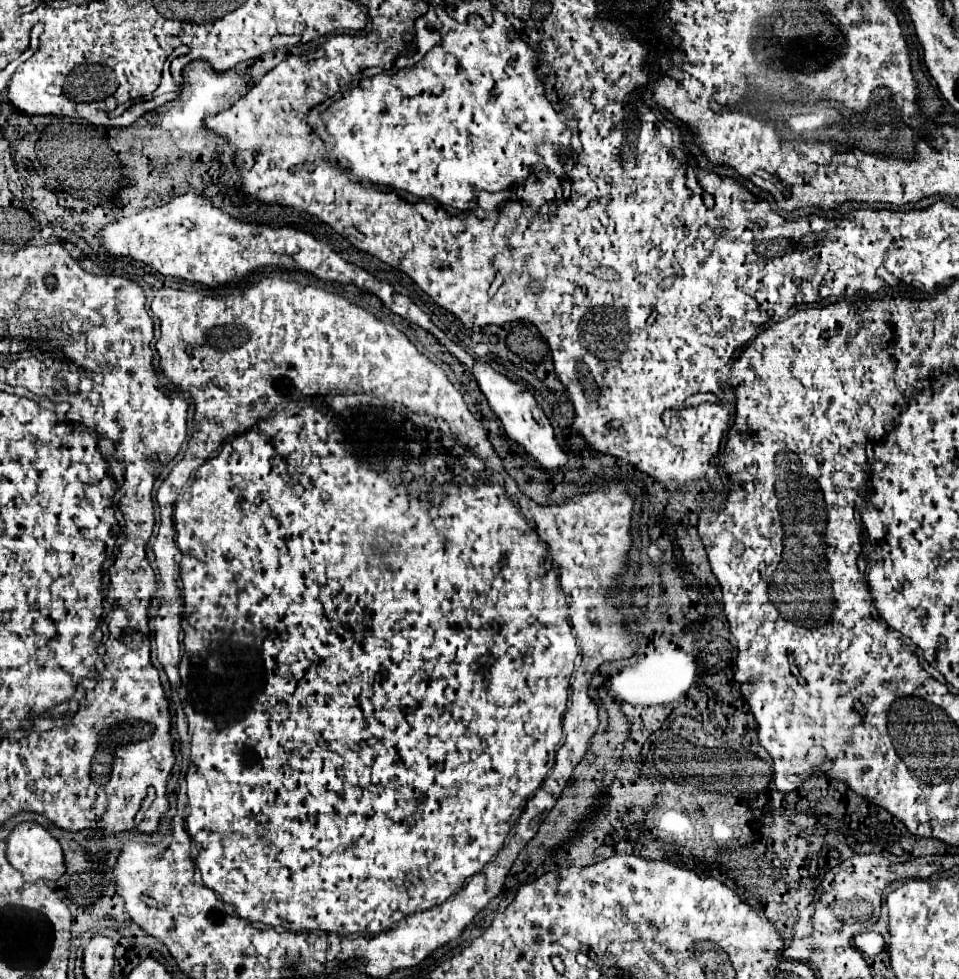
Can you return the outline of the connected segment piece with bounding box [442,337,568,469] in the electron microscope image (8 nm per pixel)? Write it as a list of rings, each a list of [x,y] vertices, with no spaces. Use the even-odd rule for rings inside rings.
[[[444,337],[442,343],[446,345],[446,349],[448,349],[452,355],[458,357],[460,363],[464,363],[464,365],[474,373],[474,377],[476,377],[476,381],[478,381],[478,385],[480,385],[484,397],[488,399],[492,411],[498,415],[498,419],[502,421],[502,425],[504,425],[504,429],[506,429],[506,435],[508,435],[512,441],[520,443],[520,445],[526,449],[526,453],[530,453],[530,455],[532,455],[542,467],[546,467],[546,469],[558,469],[558,467],[562,467],[562,465],[568,461],[568,455],[566,455],[566,453],[562,451],[562,447],[558,445],[558,441],[556,441],[556,437],[554,437],[554,429],[552,429],[548,417],[544,415],[544,411],[538,407],[538,403],[536,403],[532,391],[528,391],[522,383],[516,383],[516,381],[508,379],[506,375],[500,375],[500,373],[494,371],[488,363],[482,363],[482,361],[474,359],[474,357],[468,355],[462,347],[458,347],[456,343],[452,343],[448,337]]]

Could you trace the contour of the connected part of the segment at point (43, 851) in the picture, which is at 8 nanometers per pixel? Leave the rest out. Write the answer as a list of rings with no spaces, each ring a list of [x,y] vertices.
[[[20,823],[8,837],[8,861],[14,869],[18,869],[24,877],[24,881],[38,881],[38,879],[50,879],[56,881],[66,873],[64,855],[60,843],[40,825],[36,823]]]

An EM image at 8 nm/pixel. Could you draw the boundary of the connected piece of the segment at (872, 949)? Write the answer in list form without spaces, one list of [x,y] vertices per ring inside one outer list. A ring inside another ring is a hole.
[[[876,931],[858,935],[858,937],[854,939],[854,945],[856,945],[856,949],[858,949],[860,953],[864,953],[864,955],[868,955],[868,957],[874,957],[876,953],[882,953],[884,947],[886,947],[882,935],[876,933]]]

